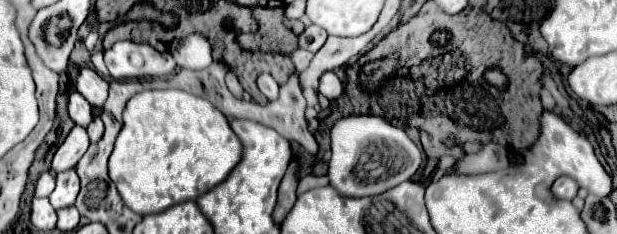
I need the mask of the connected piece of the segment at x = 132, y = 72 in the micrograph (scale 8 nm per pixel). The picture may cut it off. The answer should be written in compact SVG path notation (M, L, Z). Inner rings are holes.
M117 41L105 51L105 65L113 79L131 77L165 77L175 71L175 61L167 53L159 53L149 43Z

